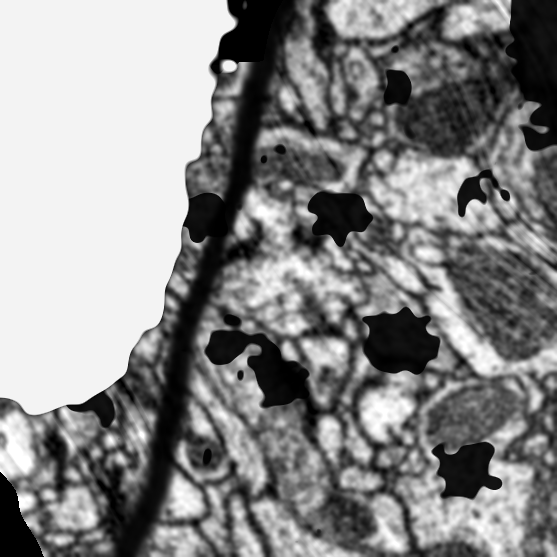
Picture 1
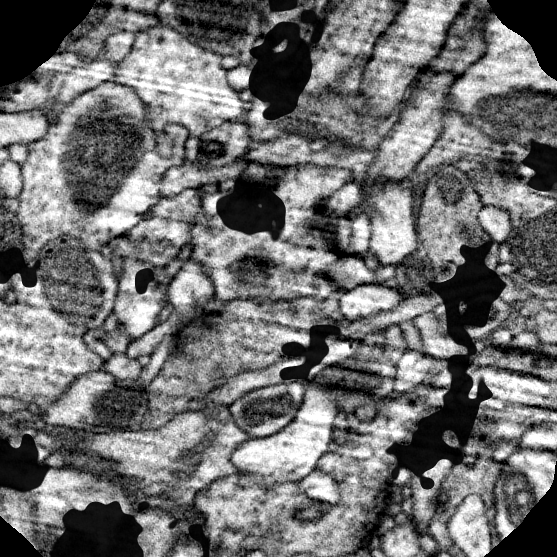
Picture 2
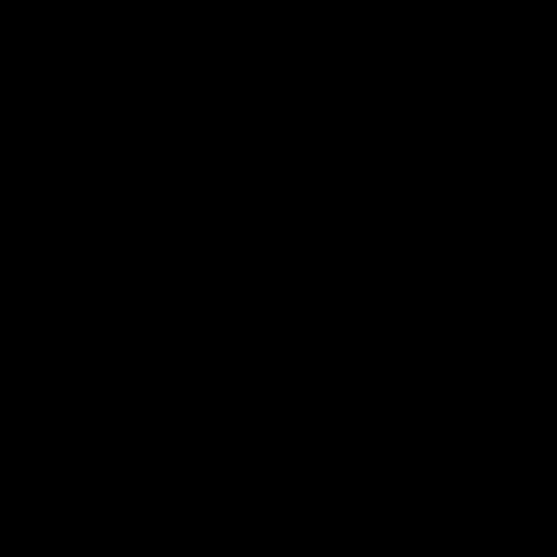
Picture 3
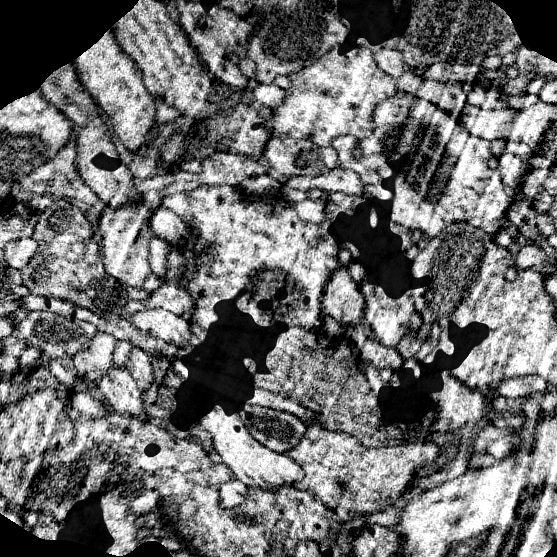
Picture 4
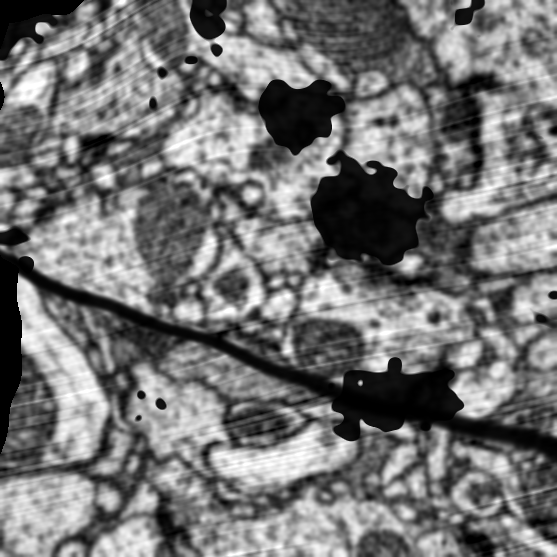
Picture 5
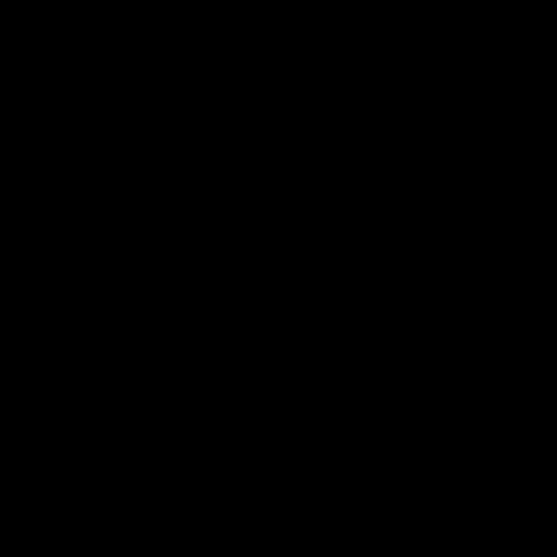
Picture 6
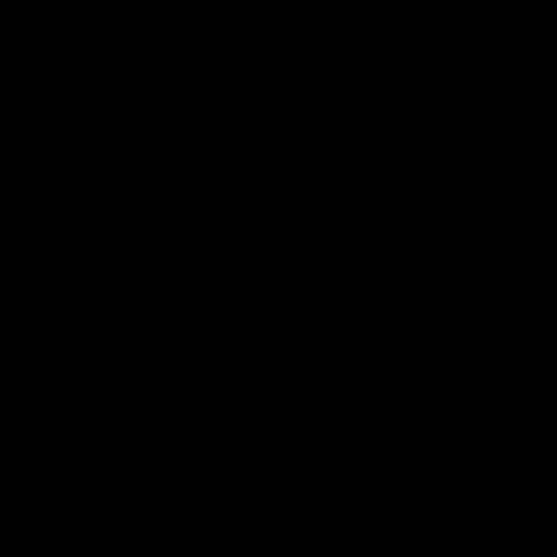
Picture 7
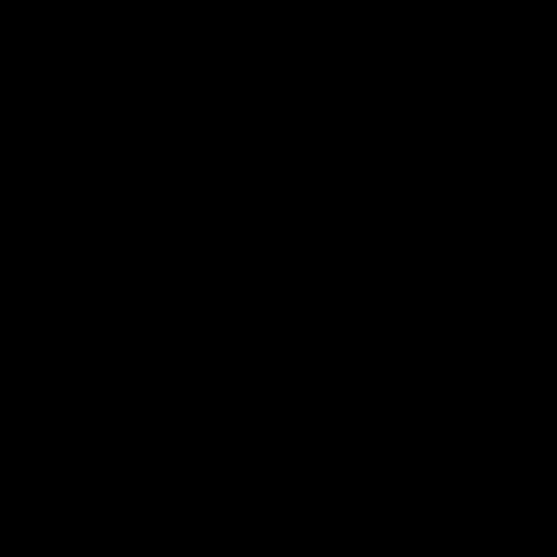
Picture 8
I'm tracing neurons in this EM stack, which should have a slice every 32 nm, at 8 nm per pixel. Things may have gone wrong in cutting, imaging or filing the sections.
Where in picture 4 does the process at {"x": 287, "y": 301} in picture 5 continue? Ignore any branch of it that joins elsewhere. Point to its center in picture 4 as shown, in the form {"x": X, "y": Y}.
{"x": 339, "y": 297}

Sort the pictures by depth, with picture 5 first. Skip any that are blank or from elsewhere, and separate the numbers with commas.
5, 4, 2, 1

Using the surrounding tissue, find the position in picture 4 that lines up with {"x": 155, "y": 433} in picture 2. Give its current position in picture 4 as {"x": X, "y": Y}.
{"x": 374, "y": 451}

